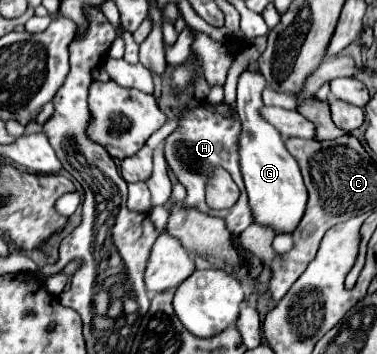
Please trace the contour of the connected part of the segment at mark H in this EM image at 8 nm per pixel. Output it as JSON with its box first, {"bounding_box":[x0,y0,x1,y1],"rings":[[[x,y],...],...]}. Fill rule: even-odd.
{"bounding_box":[164,107,252,235],"rings":[[[198,107],[198,109],[182,109],[180,111],[178,127],[164,141],[164,157],[166,157],[166,163],[172,169],[172,173],[176,175],[176,179],[186,187],[186,199],[182,201],[182,207],[186,207],[186,209],[190,207],[190,209],[198,209],[198,211],[208,213],[208,215],[222,217],[224,223],[226,223],[226,229],[232,235],[238,235],[248,225],[252,225],[252,215],[250,215],[248,197],[239,164],[240,155],[238,155],[238,149],[240,149],[240,131],[242,131],[242,123],[238,119],[224,119],[220,115],[210,113],[204,107]],[[218,167],[222,167],[222,169],[230,173],[233,180],[238,183],[241,192],[238,201],[236,201],[236,205],[230,207],[230,209],[226,209],[226,211],[214,211],[204,201],[206,183],[212,177],[214,169],[218,169]]]}

